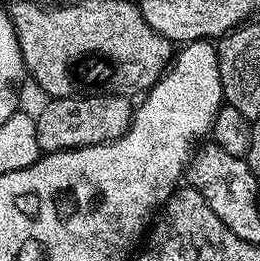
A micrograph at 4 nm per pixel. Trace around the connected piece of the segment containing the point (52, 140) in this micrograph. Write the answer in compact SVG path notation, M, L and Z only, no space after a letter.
M102 92L103 94L79 94L76 98L64 96L44 101L43 111L34 115L37 132L37 144L40 151L71 150L75 146L92 146L102 142L111 142L119 138L127 130L133 113L133 102L130 97L122 94Z

